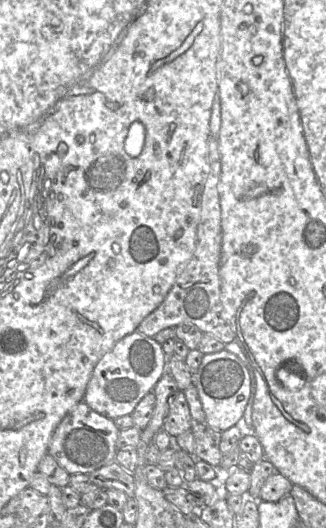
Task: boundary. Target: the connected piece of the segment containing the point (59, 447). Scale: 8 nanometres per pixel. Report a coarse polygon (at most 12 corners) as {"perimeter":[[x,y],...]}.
{"perimeter":[[84,401],[55,427],[48,454],[70,475],[115,461],[119,429]]}

